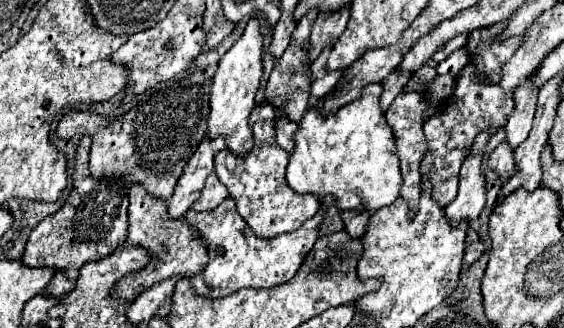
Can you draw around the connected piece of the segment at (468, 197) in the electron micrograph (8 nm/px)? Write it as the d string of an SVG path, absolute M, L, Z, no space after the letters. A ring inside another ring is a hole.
M484 134L484 138L476 142L476 154L464 160L464 166L460 168L458 196L450 206L444 208L450 226L460 226L462 222L468 222L472 226L486 204L486 188L484 188L484 174L480 170L480 160L488 140L490 134Z

